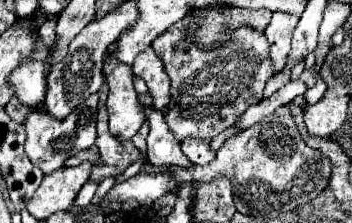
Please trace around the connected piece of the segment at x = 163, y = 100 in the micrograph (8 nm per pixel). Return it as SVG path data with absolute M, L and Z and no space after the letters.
M148 47L146 51L142 51L134 65L134 75L142 77L150 89L150 95L154 99L154 107L158 111L166 111L168 103L170 103L170 79L164 71L164 65L160 63L158 55L154 53L152 47Z

